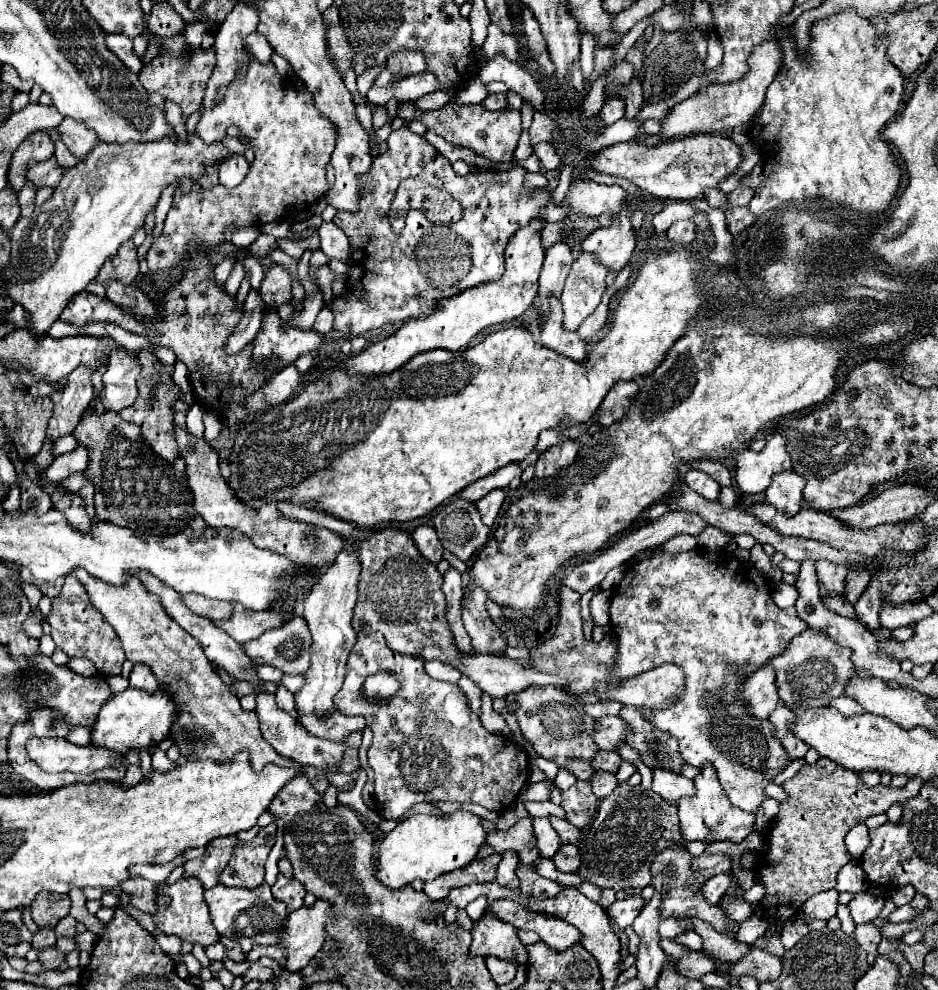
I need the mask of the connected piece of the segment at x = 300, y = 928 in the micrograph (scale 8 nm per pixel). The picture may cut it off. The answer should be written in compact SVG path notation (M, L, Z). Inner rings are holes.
M316 900L312 908L302 906L288 916L284 936L280 938L280 944L286 948L284 958L288 972L298 972L304 968L322 948L326 940L324 922L328 916L334 916L334 910L324 900Z

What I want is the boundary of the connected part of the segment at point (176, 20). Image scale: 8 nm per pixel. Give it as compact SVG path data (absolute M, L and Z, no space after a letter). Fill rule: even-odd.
M166 2L152 6L152 12L150 12L146 24L148 24L148 32L152 32L154 36L160 36L160 38L176 36L176 32L182 34L186 28L186 22Z

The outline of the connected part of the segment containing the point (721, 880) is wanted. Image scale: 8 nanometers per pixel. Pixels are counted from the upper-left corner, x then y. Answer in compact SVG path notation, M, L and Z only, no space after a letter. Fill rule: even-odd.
M718 874L718 876L710 878L710 880L706 880L706 884L702 888L702 896L704 896L706 902L718 904L720 898L726 894L728 886L730 886L730 876L728 874Z

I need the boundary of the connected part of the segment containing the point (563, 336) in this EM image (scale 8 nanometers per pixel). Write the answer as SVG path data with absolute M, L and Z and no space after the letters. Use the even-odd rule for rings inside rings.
M550 298L550 314L546 316L544 324L532 326L532 336L536 340L536 344L540 344L540 348L548 348L554 350L556 354L568 356L570 360L576 360L578 364L584 364L584 360L588 358L586 352L586 342L578 338L576 332L564 332L562 328L562 302L560 298Z

